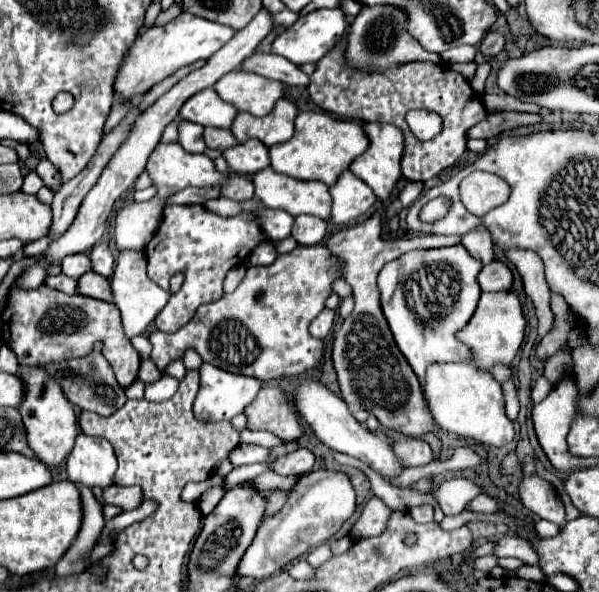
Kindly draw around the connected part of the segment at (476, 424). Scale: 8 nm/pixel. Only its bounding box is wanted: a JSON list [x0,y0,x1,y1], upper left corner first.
[425,363,515,447]

